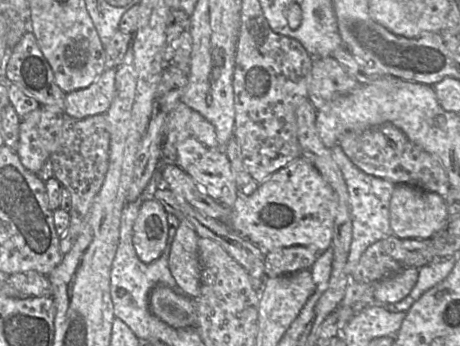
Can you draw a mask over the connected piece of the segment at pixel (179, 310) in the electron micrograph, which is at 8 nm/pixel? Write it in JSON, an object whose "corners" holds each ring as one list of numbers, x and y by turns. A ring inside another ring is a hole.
{"corners":[[157,285,149,294,150,312,175,329,197,326,195,299,177,293,168,286]]}

